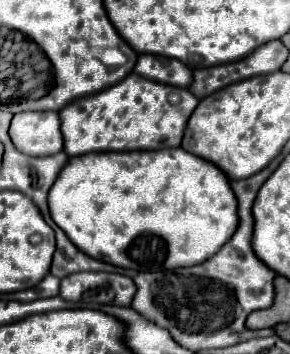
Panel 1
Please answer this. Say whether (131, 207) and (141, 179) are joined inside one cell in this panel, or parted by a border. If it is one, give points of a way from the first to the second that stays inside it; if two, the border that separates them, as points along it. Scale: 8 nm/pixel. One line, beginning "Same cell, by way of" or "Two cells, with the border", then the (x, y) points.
Same cell, by way of (141, 195)

